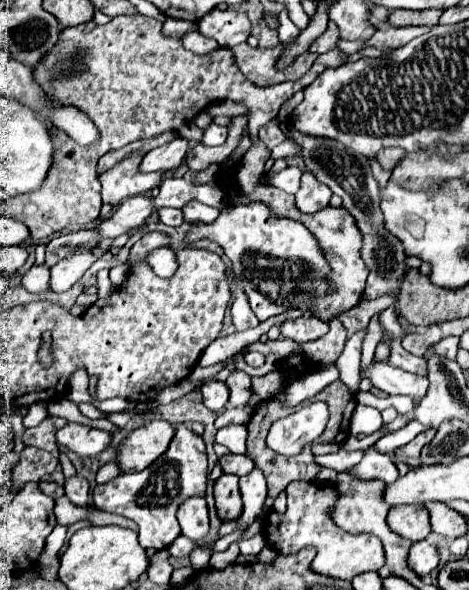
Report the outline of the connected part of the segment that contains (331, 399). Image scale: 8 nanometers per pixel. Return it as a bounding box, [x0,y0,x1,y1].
[313,380,357,444]

